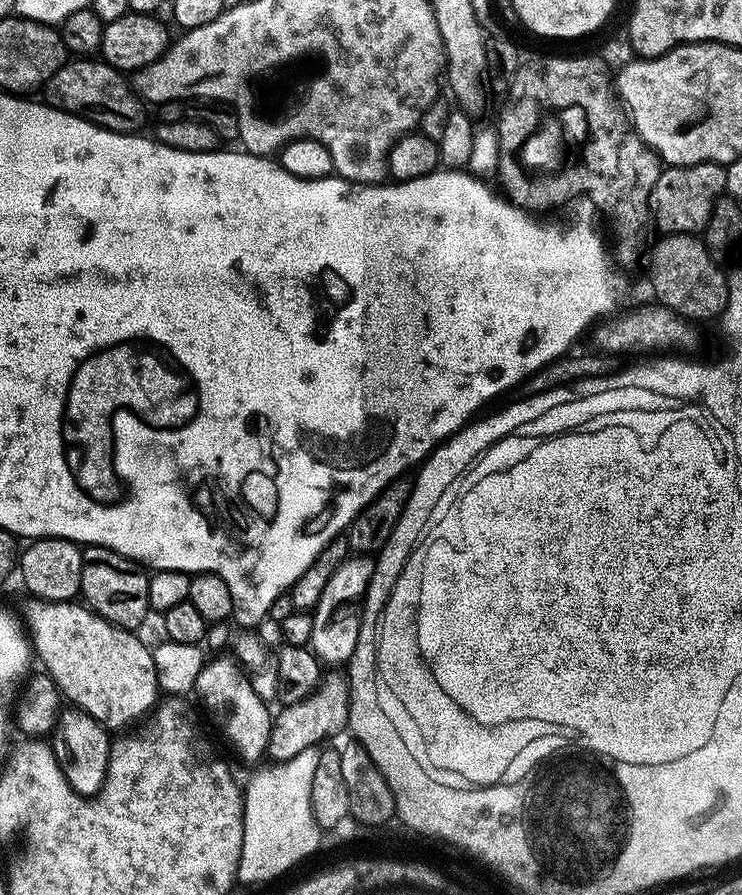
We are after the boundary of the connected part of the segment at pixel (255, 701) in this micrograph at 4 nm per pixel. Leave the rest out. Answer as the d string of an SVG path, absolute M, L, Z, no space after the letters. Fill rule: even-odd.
M218 656L216 660L210 661L210 659L203 665L201 672L198 674L198 678L196 678L195 686L193 688L194 696L200 700L203 708L208 712L208 716L211 722L218 728L220 728L221 732L224 734L225 738L234 746L235 750L248 762L256 761L260 756L261 758L267 753L268 744L269 744L269 736L270 730L272 729L272 712L269 711L265 702L260 698L259 694L256 692L255 688L248 682L247 678L244 676L245 671L231 658L220 658L224 656Z

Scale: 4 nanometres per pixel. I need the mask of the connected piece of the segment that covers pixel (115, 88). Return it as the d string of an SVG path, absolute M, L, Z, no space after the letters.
M100 58L69 59L49 78L42 89L42 96L50 107L80 116L111 132L136 134L143 129L140 127L144 124L145 101L133 92L125 73Z

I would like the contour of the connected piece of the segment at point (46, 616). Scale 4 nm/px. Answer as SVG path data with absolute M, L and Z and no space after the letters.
M35 598L27 602L28 609L22 612L22 616L26 621L27 631L30 633L30 643L39 663L40 660L44 663L43 671L52 677L63 699L69 705L90 714L99 724L109 730L124 728L127 724L142 719L144 715L147 717L157 707L156 695L160 696L162 691L156 677L155 662L152 657L153 649L149 645L144 645L136 637L135 631L119 628L118 625L103 620L97 612L93 612L91 608L80 602L71 600L54 602Z

